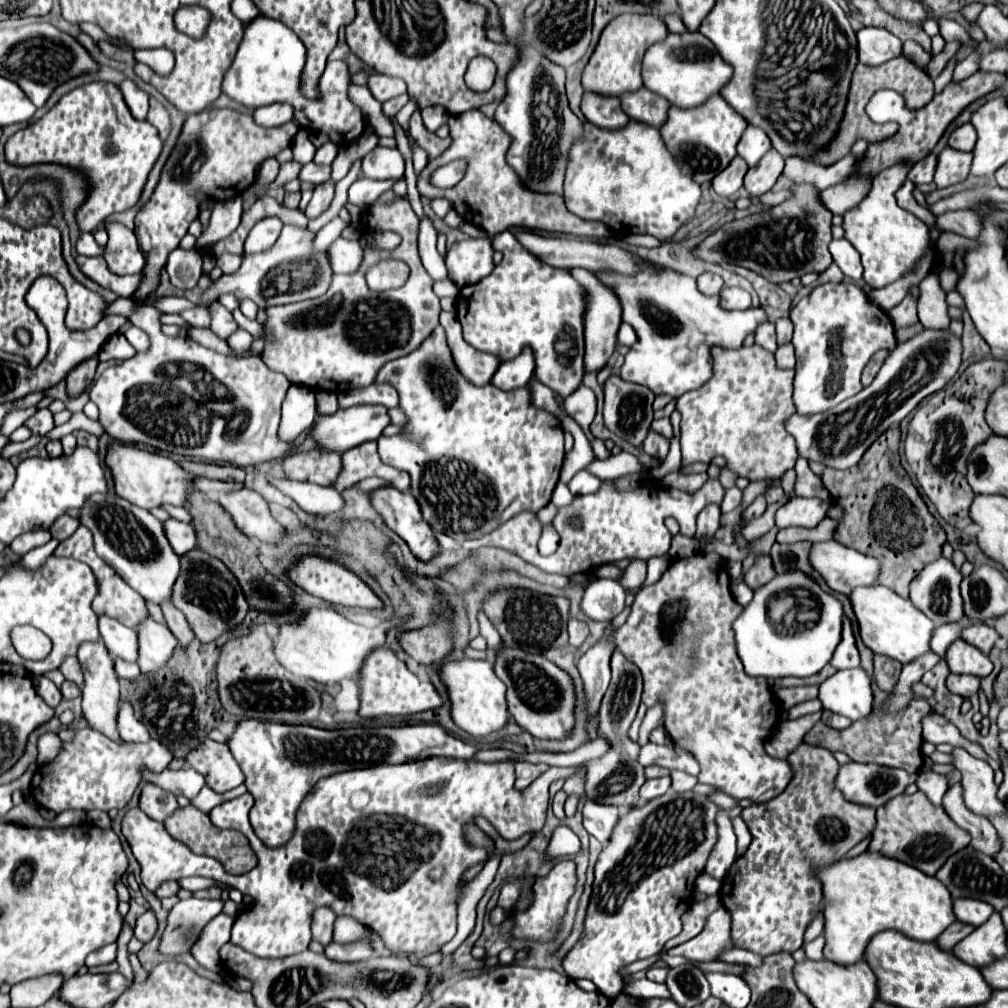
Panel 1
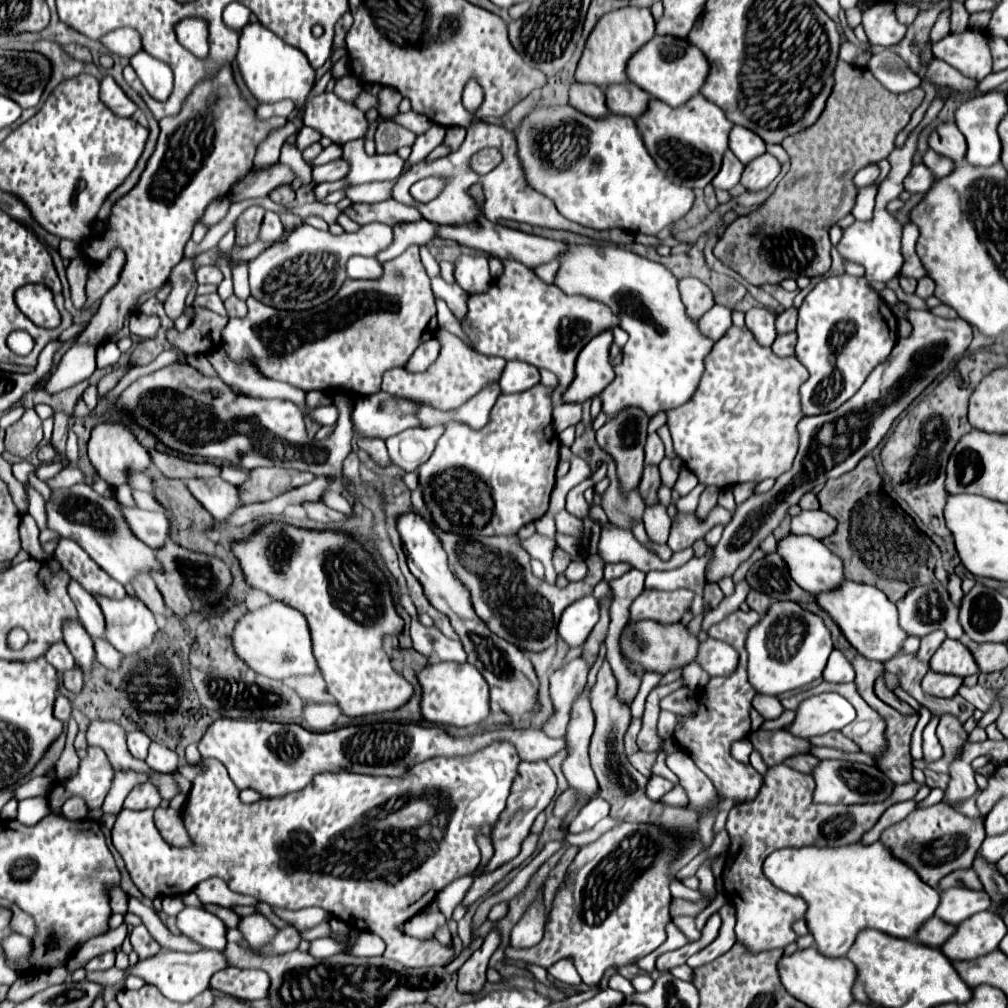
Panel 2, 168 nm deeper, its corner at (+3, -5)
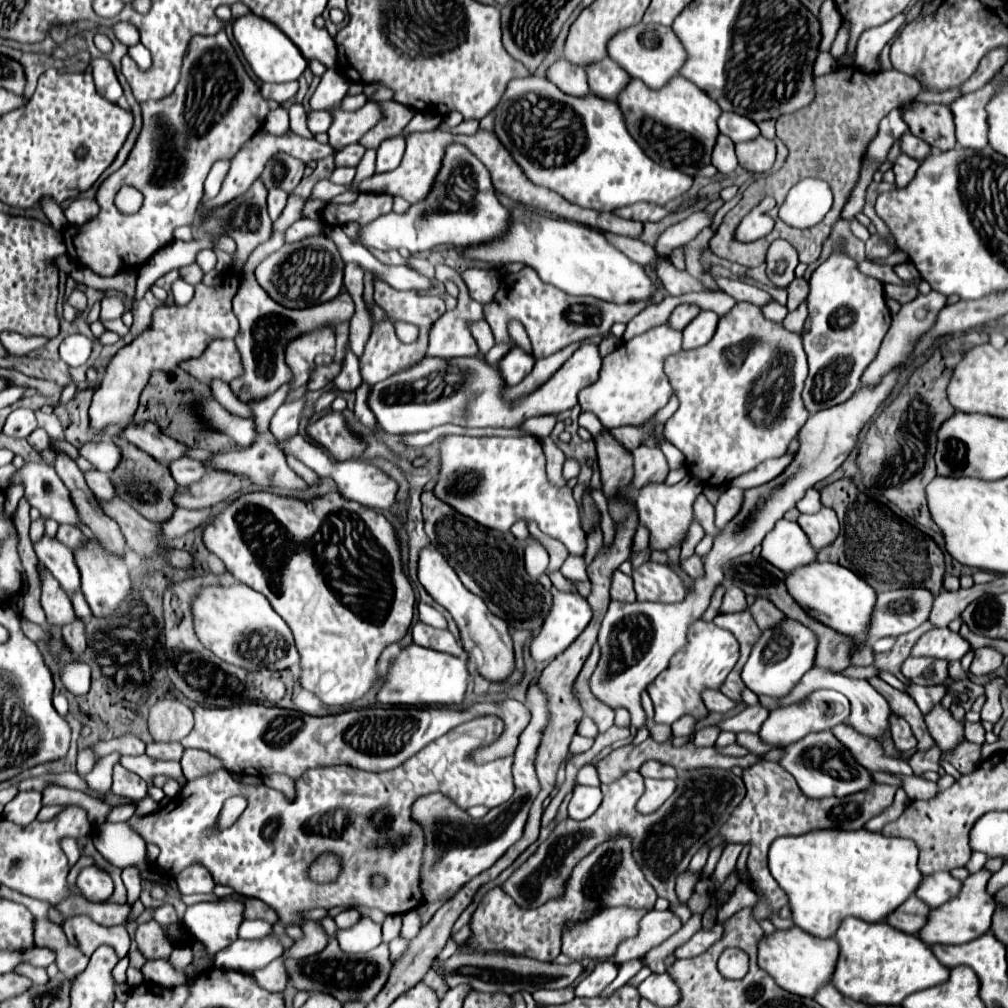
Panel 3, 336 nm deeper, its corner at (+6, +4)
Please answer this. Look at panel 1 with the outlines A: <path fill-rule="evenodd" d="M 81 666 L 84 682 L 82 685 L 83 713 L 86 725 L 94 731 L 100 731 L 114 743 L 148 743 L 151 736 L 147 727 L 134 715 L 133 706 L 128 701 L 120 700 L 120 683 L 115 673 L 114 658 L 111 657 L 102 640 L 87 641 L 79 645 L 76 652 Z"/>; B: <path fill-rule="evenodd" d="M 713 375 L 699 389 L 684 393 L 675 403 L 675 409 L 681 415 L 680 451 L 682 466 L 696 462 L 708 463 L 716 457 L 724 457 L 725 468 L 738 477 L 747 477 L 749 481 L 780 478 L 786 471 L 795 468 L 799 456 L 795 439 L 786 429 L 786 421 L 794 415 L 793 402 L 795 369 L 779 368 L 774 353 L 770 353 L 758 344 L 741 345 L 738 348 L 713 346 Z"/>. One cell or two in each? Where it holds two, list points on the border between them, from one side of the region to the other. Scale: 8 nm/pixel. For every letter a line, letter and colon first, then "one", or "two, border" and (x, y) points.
A: two, border (121, 701), (116, 722), (118, 734), (126, 742)
B: one

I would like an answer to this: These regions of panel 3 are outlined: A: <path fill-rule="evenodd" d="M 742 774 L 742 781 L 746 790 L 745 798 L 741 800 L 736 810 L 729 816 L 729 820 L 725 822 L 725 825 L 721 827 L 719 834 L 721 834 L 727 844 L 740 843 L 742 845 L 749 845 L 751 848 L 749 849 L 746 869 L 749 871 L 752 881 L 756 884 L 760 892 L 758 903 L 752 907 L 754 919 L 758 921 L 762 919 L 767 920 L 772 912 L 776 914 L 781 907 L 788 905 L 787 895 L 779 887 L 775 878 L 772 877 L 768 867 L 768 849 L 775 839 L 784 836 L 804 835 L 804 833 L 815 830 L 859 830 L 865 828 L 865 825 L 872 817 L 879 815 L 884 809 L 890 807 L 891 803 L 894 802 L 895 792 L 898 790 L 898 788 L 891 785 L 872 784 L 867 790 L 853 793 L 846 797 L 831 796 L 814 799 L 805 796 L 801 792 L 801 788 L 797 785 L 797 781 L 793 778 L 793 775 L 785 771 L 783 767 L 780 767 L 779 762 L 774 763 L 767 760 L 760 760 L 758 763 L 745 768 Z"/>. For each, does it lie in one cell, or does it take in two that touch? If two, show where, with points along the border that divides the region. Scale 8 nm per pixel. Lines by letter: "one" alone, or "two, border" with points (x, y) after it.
A: one

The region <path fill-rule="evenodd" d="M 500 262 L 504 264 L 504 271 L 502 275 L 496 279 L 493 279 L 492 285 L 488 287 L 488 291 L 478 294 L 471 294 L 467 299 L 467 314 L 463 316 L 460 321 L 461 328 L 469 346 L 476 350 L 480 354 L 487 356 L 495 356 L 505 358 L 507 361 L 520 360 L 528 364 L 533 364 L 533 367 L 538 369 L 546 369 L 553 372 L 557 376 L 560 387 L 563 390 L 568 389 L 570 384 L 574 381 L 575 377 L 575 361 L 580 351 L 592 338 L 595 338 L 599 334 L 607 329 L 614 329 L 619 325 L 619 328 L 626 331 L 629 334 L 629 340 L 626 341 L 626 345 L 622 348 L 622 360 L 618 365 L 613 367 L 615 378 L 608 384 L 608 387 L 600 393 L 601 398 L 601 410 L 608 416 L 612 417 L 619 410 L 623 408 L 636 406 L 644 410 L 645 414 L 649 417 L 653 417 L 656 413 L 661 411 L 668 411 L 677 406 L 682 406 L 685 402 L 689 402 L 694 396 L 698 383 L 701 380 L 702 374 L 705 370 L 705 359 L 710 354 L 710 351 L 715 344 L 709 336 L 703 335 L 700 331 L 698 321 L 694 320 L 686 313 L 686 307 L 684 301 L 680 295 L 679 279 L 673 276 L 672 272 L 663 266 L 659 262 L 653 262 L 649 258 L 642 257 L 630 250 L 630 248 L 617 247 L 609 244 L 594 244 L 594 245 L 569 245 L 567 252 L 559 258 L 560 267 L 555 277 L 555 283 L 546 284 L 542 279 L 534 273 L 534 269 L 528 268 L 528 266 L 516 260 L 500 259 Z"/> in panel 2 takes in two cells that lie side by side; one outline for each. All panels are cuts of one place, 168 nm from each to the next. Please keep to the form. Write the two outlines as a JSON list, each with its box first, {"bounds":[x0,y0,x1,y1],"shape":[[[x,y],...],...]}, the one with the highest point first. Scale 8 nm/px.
[{"bounds":[555,244,715,417],"shape":[[[609,244],[569,245],[567,252],[559,258],[560,267],[555,285],[569,295],[587,296],[598,300],[609,308],[619,320],[619,328],[629,334],[629,340],[622,348],[622,360],[613,367],[615,378],[600,393],[601,410],[612,417],[623,408],[636,406],[653,417],[661,411],[668,411],[689,402],[694,396],[705,370],[705,359],[715,344],[709,336],[700,331],[698,321],[686,313],[680,295],[679,279],[659,262],[642,257],[630,248]]]},{"bounds":[460,259,619,389],"shape":[[[500,259],[504,264],[502,275],[493,279],[488,291],[471,294],[467,299],[467,314],[460,321],[469,346],[480,354],[505,358],[507,361],[520,360],[538,369],[546,369],[557,376],[560,387],[568,389],[575,377],[575,361],[580,351],[592,338],[607,329],[619,325],[615,314],[605,304],[587,296],[569,295],[556,287],[546,284],[534,273],[534,269],[516,260]]]}]

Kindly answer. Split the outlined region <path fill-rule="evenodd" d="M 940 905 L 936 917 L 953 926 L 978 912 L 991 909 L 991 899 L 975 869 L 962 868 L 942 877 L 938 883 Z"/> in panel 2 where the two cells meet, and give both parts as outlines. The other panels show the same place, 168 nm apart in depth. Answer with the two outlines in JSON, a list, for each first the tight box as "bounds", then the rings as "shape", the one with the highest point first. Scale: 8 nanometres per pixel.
[{"bounds":[938,867,985,891],"shape":[[[972,867],[958,869],[942,877],[940,883],[938,883],[939,891],[949,890],[950,888],[985,891],[985,885],[980,881],[978,873]]]},{"bounds":[935,888,991,927],"shape":[[[950,888],[940,891],[940,897],[935,916],[956,927],[978,912],[991,909],[991,899],[986,891]]]}]

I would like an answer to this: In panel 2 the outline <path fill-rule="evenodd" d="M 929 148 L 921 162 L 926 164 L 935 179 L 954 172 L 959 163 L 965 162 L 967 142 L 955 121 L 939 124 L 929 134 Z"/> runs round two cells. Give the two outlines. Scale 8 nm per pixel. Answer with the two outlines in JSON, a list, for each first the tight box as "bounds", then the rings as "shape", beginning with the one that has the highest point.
[{"bounds":[929,121,967,163],"shape":[[[955,121],[939,124],[939,126],[929,134],[929,148],[946,156],[954,163],[965,162],[967,142],[964,134],[958,129]]]},{"bounds":[921,149,957,179],"shape":[[[928,149],[921,160],[928,168],[935,179],[941,179],[954,172],[957,163],[954,163],[946,156],[942,156],[932,149]]]}]

